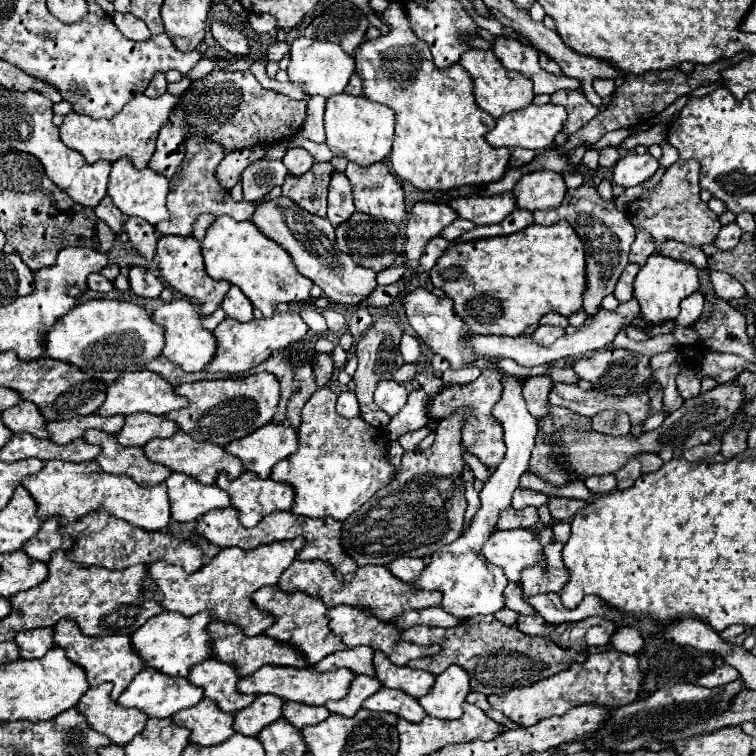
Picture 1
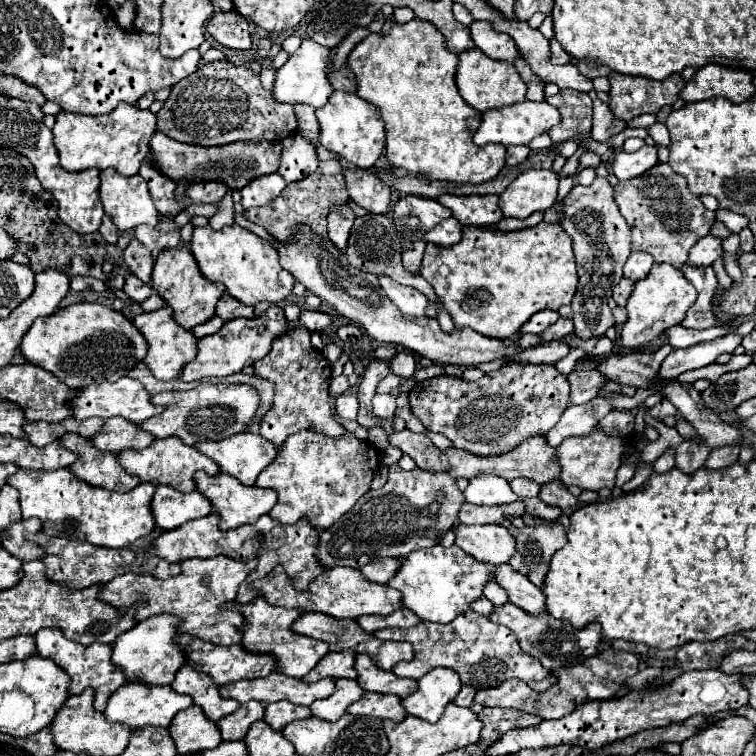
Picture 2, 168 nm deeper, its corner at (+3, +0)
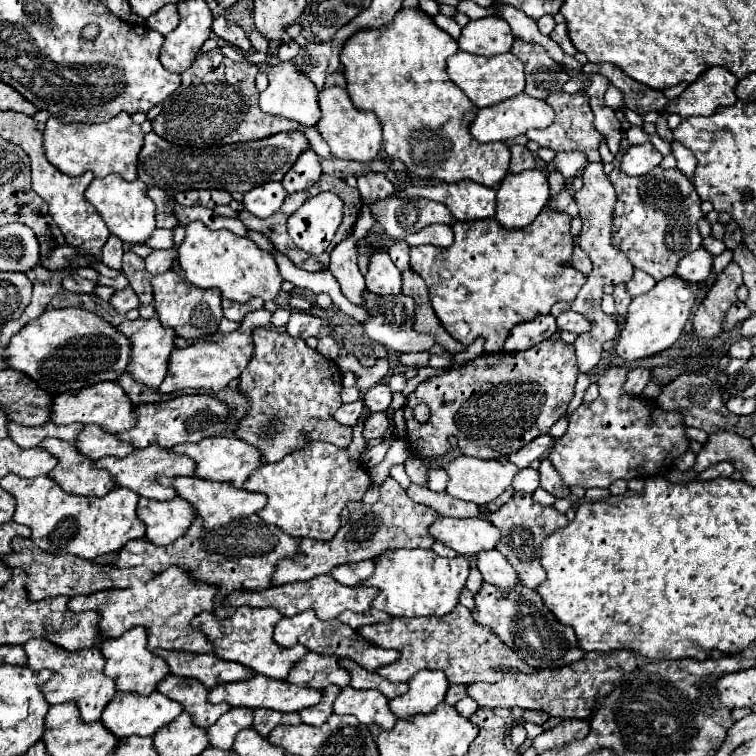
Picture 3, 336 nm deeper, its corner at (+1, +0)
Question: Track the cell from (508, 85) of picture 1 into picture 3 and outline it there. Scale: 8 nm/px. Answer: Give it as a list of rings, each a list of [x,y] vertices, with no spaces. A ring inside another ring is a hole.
[[[457,51],[447,59],[447,73],[451,81],[477,105],[477,107],[491,107],[505,99],[519,95],[525,89],[525,73],[523,63],[513,53],[501,53],[493,57],[471,55],[465,51]]]

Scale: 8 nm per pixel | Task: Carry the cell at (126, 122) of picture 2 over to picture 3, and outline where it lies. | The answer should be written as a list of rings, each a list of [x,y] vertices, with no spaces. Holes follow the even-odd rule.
[[[119,113],[115,115],[115,119],[99,125],[93,123],[65,125],[59,123],[55,117],[49,117],[43,129],[43,151],[47,161],[71,177],[91,171],[95,177],[117,173],[125,181],[133,181],[137,177],[137,155],[141,147],[143,147],[141,127],[135,125],[127,113]]]

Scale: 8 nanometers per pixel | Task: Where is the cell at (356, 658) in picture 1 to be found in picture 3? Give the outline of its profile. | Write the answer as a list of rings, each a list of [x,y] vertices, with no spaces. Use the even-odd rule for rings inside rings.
[[[307,653],[303,659],[299,659],[299,663],[295,663],[285,681],[301,687],[311,687],[317,691],[325,689],[327,685],[337,685],[343,689],[349,685],[349,675],[347,671],[337,667],[337,659]]]

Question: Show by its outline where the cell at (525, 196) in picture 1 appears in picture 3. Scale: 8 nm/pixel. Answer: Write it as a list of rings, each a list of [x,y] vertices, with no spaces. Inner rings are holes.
[[[533,169],[519,175],[509,173],[497,189],[495,219],[507,229],[523,229],[535,221],[549,201],[545,173]]]

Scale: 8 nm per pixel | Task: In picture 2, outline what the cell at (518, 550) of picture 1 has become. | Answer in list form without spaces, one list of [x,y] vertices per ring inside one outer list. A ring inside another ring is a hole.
[[[459,525],[455,543],[481,563],[499,567],[515,555],[515,537],[503,525]]]

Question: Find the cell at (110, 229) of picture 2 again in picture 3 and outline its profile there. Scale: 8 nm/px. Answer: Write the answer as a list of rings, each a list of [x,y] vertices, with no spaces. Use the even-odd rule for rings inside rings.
[[[113,235],[109,237],[107,247],[103,247],[103,257],[101,261],[109,267],[109,269],[121,269],[121,259],[123,259],[123,241],[115,239]]]

